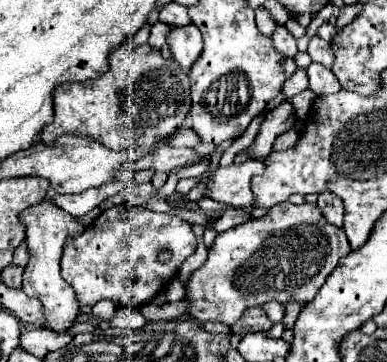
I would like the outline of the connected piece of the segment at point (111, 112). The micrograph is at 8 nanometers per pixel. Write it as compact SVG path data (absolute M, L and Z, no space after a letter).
M129 41L121 43L109 57L111 67L105 75L83 83L63 83L55 89L55 121L43 127L43 143L53 145L55 137L77 133L91 135L105 147L123 151L137 145L149 147L181 127L191 109L191 83L173 59L165 59L159 49L147 43L133 47Z

